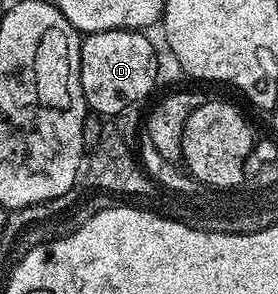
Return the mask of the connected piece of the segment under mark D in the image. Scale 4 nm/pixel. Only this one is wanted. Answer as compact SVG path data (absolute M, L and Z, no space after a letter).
M115 29L89 33L80 43L82 91L93 114L115 118L122 107L140 105L158 85L157 53L144 31Z

